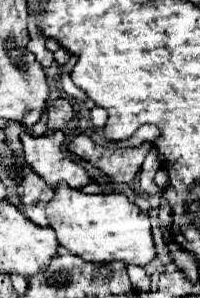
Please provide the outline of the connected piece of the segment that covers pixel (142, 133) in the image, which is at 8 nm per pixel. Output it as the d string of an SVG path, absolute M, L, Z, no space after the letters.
M141 125L137 129L137 135L135 135L135 141L137 143L143 143L143 141L155 141L159 137L159 129L155 125Z

